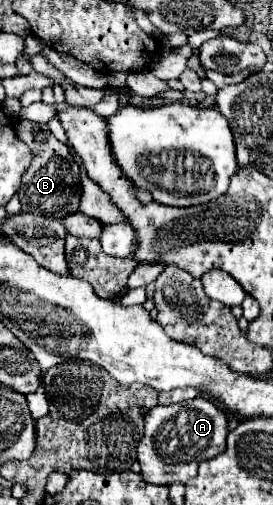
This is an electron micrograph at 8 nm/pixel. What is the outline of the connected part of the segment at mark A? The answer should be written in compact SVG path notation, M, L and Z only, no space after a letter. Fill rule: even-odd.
M198 396L170 406L154 406L144 414L144 438L136 448L140 474L148 484L174 484L186 482L196 476L198 464L214 458L226 446L228 418L212 400Z

